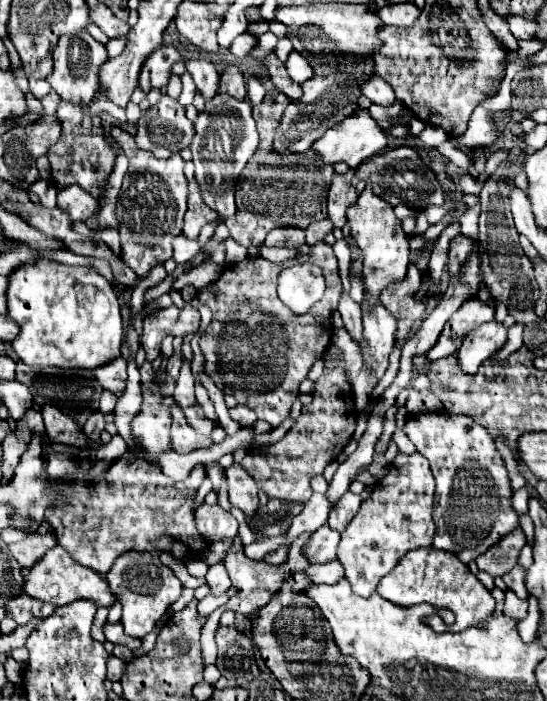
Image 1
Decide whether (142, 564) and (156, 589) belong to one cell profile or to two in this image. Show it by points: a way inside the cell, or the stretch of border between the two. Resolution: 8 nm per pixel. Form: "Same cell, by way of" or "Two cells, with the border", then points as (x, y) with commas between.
Same cell, by way of (144, 577)

